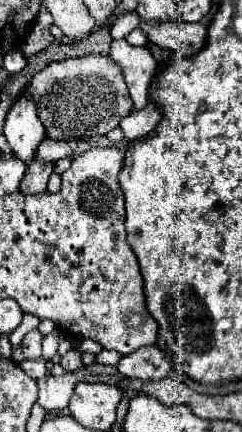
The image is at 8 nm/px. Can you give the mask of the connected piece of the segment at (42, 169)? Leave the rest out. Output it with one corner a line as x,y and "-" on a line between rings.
42,160
28,162
28,170
26,170
26,176
20,184
20,192
22,194
42,194
42,192
46,192
46,184
48,184
48,178
50,178
52,172
54,172
52,162
42,162

